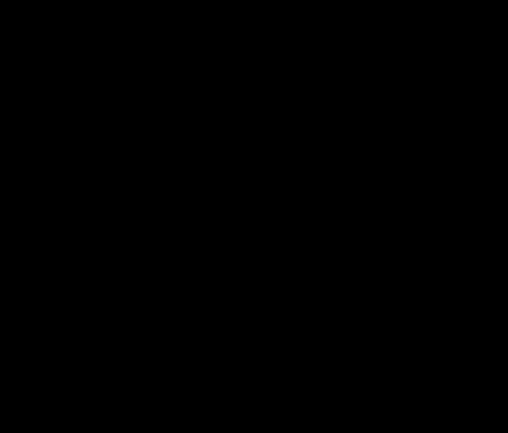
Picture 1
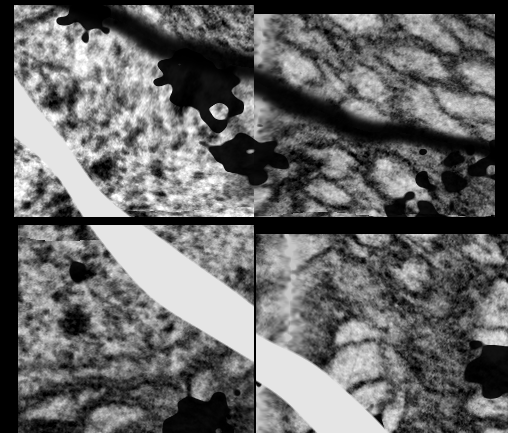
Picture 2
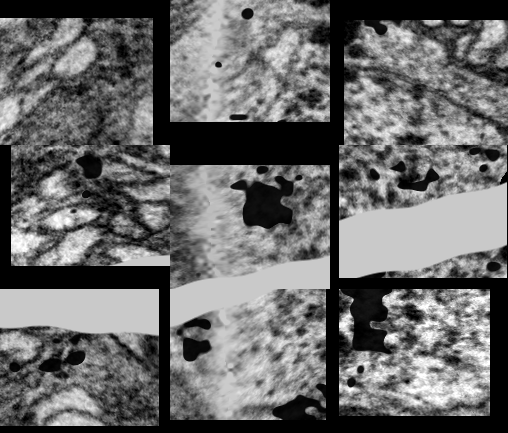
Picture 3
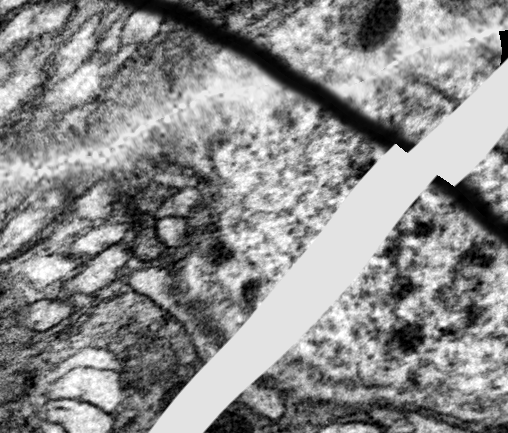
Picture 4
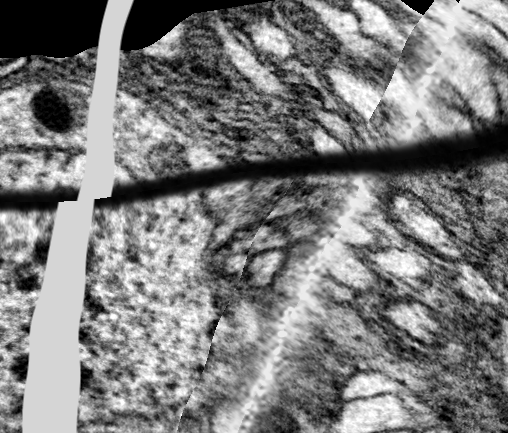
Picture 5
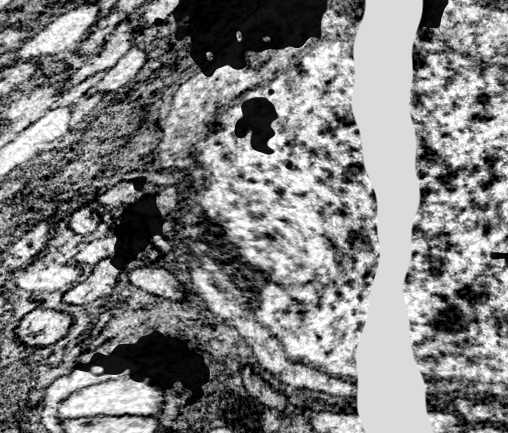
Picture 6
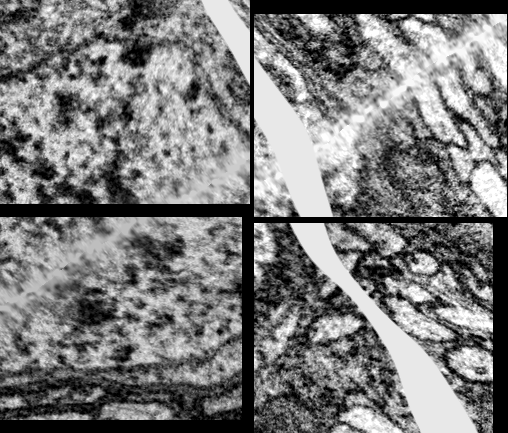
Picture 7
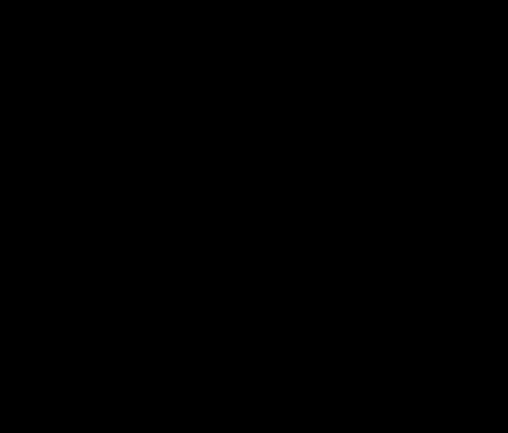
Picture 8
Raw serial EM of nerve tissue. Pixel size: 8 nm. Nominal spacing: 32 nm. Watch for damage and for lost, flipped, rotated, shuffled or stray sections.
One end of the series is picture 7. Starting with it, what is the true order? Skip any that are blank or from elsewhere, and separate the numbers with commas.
7, 6, 3, 4, 5, 2

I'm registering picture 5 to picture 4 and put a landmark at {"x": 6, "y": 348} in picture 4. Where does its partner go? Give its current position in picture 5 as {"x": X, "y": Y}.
{"x": 473, "y": 374}

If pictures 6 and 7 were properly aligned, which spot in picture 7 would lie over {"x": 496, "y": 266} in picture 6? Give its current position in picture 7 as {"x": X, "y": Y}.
{"x": 18, "y": 273}

